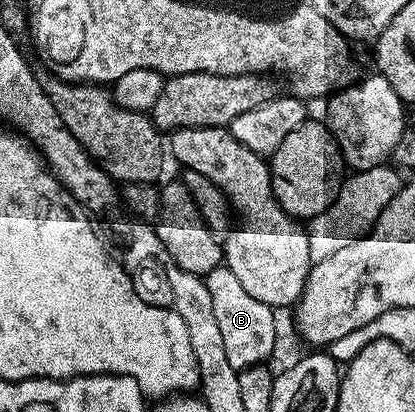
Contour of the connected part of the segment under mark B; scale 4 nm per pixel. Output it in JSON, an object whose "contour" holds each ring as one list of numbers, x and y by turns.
{"contour":[[225,265,216,266,209,274,204,275,207,284,207,292,211,292,211,305,215,307,215,320,219,324,219,332,223,335,223,348,227,352,227,364,237,371,249,369,252,366,259,366,268,363,269,357,273,354,273,349,277,346,277,322,273,319,274,307,263,304,255,300,255,296,250,296,239,284,239,279,235,277,235,272]]}

